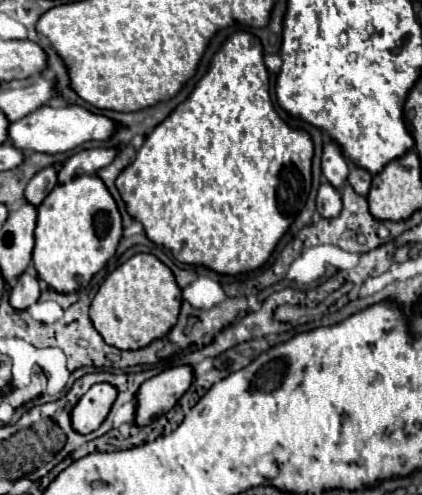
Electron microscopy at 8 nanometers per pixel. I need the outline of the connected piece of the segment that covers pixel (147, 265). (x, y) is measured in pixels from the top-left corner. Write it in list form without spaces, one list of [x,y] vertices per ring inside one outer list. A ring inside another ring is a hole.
[[[138,253],[110,273],[100,285],[90,305],[90,319],[108,345],[122,351],[134,351],[150,345],[154,339],[168,335],[178,321],[180,305],[182,293],[172,271],[154,255]]]

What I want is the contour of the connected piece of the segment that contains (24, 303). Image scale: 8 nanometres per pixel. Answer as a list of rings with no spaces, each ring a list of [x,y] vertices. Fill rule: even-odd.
[[[26,271],[24,275],[18,277],[12,293],[10,293],[10,305],[16,311],[28,309],[30,305],[34,305],[40,297],[40,281],[32,271]]]

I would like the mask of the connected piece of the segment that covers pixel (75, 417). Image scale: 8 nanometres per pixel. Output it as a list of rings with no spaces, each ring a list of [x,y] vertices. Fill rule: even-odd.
[[[108,383],[92,385],[72,407],[72,429],[84,433],[92,433],[100,427],[100,423],[106,419],[118,391],[116,387]]]

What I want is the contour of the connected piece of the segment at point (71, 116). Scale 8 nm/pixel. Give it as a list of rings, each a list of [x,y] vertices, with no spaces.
[[[44,105],[36,109],[34,113],[26,115],[24,119],[10,125],[10,139],[18,149],[24,151],[40,151],[40,153],[66,153],[86,141],[108,141],[120,125],[100,113],[92,113],[80,105],[62,105],[62,107],[50,107]]]

